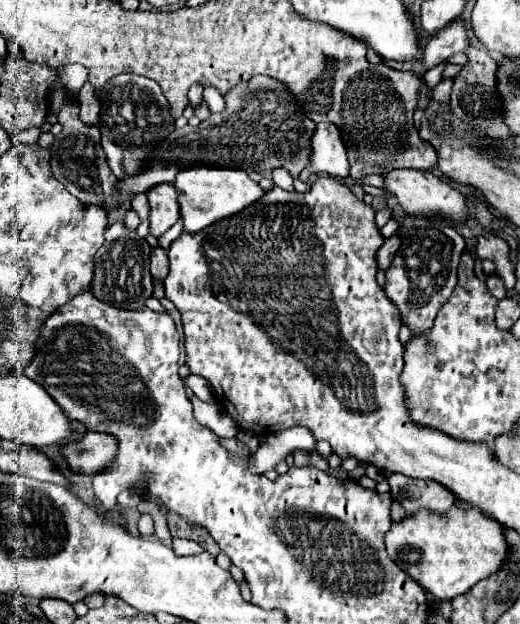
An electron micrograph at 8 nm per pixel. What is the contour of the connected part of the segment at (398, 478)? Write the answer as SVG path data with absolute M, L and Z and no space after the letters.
M388 474L388 484L392 500L398 500L406 514L416 514L418 510L444 514L456 502L456 496L434 480L414 480L402 474Z

